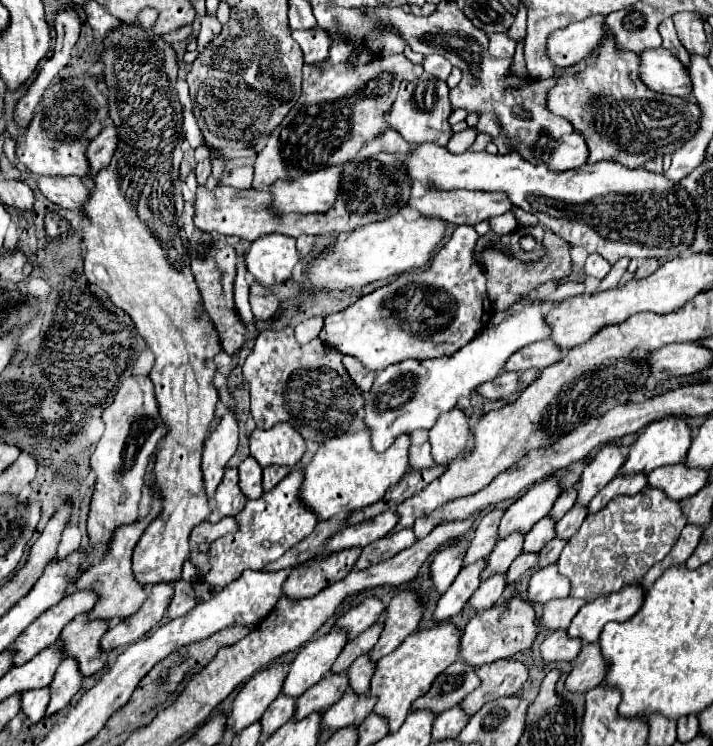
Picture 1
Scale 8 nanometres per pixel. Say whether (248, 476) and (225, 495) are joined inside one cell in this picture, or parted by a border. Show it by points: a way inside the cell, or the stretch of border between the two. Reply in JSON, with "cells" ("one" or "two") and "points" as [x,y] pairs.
{"cells":"two","points":[[238,468],[238,484],[241,488],[241,491],[243,492],[243,495],[245,495],[245,497],[248,500]]}

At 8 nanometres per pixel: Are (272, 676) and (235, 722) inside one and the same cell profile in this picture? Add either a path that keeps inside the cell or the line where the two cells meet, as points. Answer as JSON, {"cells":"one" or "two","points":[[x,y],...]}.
{"cells":"one","points":[[249,699]]}

